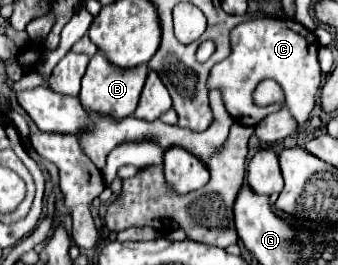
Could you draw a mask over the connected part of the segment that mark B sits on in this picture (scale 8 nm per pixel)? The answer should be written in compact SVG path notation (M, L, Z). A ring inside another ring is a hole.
M97 53L91 57L87 73L83 75L79 101L91 113L103 113L103 117L111 117L113 121L121 121L123 117L133 115L135 105L139 103L139 95L141 95L147 73L149 73L147 65L139 65L133 69L119 69L119 67L107 63L107 59L101 53Z

